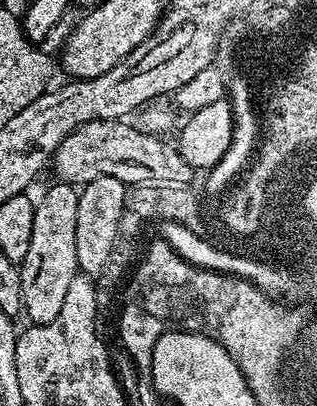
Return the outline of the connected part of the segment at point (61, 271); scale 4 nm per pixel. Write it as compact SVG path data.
M56 182L44 189L35 204L35 226L31 226L31 247L27 249L27 258L19 265L23 282L21 307L24 315L29 315L28 323L46 324L59 318L63 302L67 299L67 290L71 282L79 275L75 258L75 210L79 210L78 189L72 184Z

